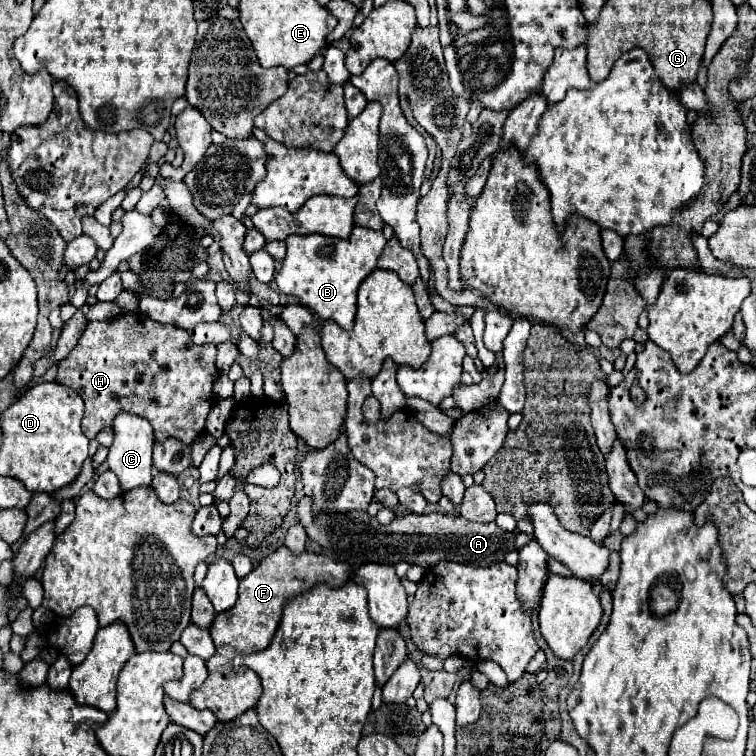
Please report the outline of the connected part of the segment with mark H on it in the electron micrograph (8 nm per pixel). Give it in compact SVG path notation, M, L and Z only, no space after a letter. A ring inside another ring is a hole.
M122 314L110 322L88 322L74 350L58 362L56 382L70 386L82 396L86 404L82 430L88 438L94 438L102 428L112 428L116 414L128 412L146 418L152 424L156 442L178 438L184 444L192 444L194 438L204 434L206 416L214 404L212 386L216 378L216 344L196 346L182 328L172 324L158 324L148 316Z

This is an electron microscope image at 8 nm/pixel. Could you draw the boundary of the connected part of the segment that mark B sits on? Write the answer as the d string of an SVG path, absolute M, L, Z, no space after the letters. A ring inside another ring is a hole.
M354 226L350 240L340 240L322 234L294 234L286 238L286 258L276 274L278 290L296 296L322 320L334 320L344 330L352 330L356 316L356 292L360 282L376 270L376 262L386 246L382 230Z

